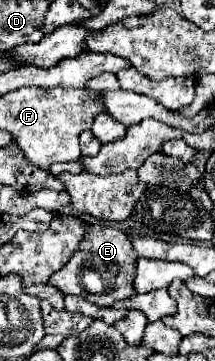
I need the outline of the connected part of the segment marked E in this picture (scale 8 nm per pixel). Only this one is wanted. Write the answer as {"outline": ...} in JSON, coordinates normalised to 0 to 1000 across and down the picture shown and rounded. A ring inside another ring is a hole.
{"outline":[[[414,623],[395,662],[367,673],[367,690],[340,701],[340,712],[265,751],[237,762],[228,784],[274,795],[302,817],[367,817],[460,850],[507,850],[526,845],[544,828],[600,828],[609,817],[637,817],[628,795],[619,795],[619,773],[628,773],[628,734],[637,734],[637,695],[609,684],[600,657],[581,651],[581,640],[544,634],[544,629],[498,629],[498,623]],[[395,751],[442,751],[470,778],[479,778],[479,801],[470,812],[423,812],[395,784],[386,784],[386,762]]]}

